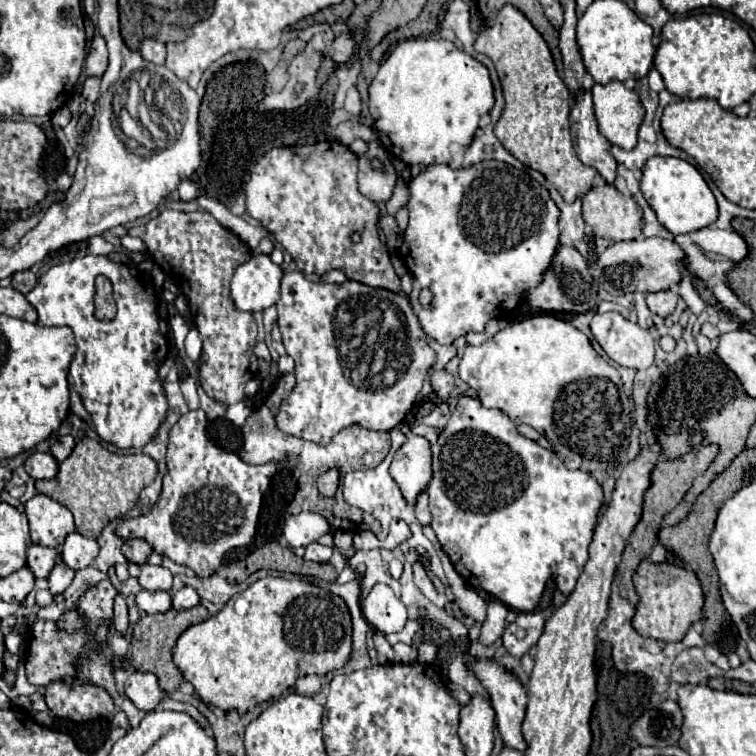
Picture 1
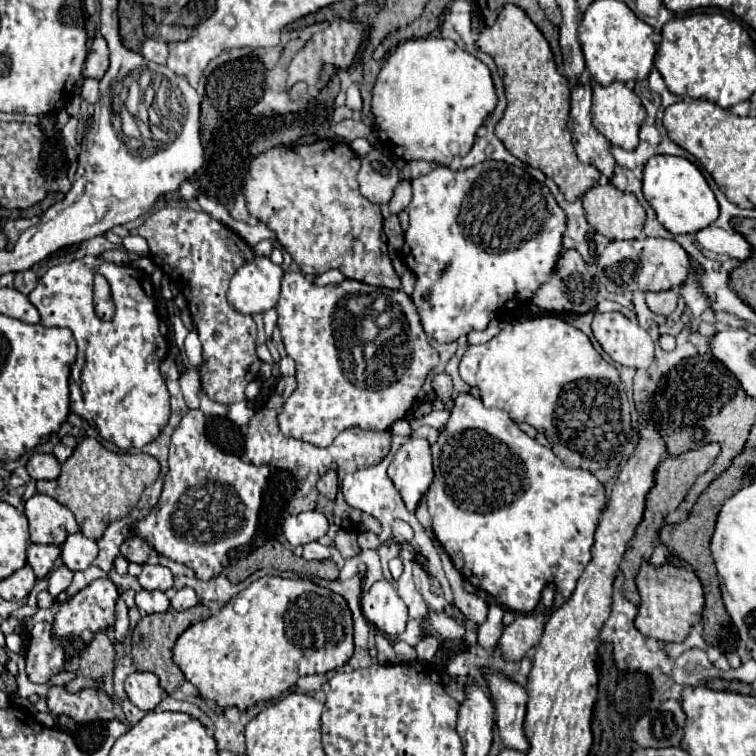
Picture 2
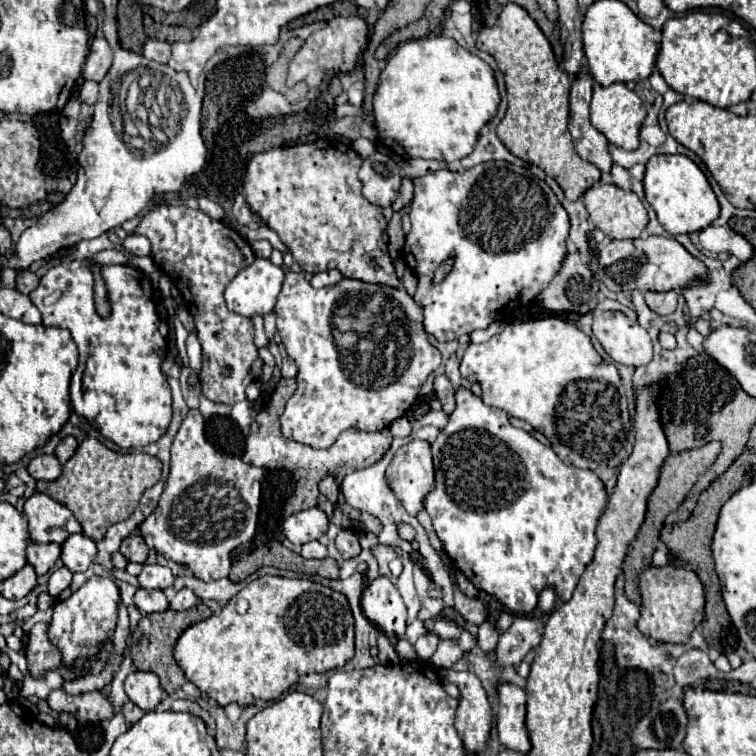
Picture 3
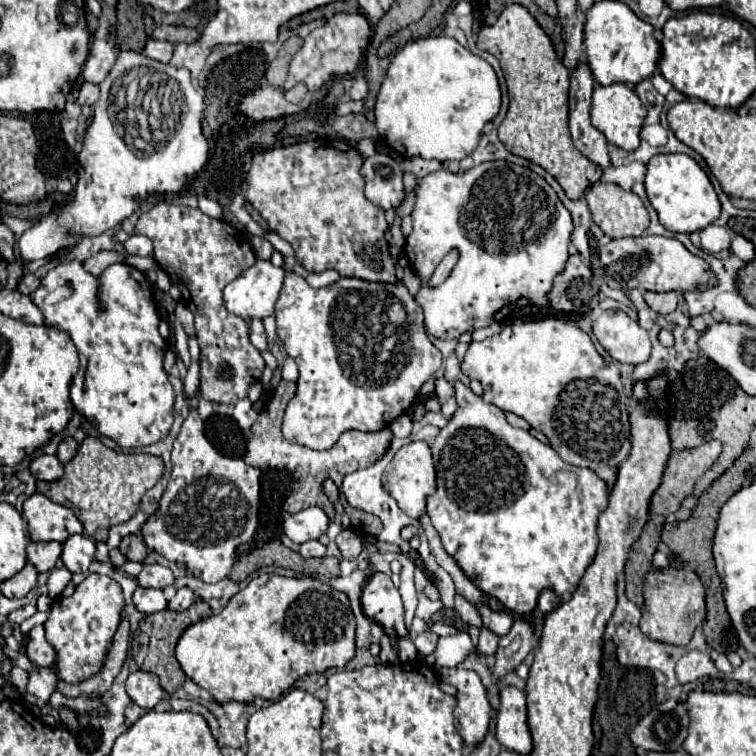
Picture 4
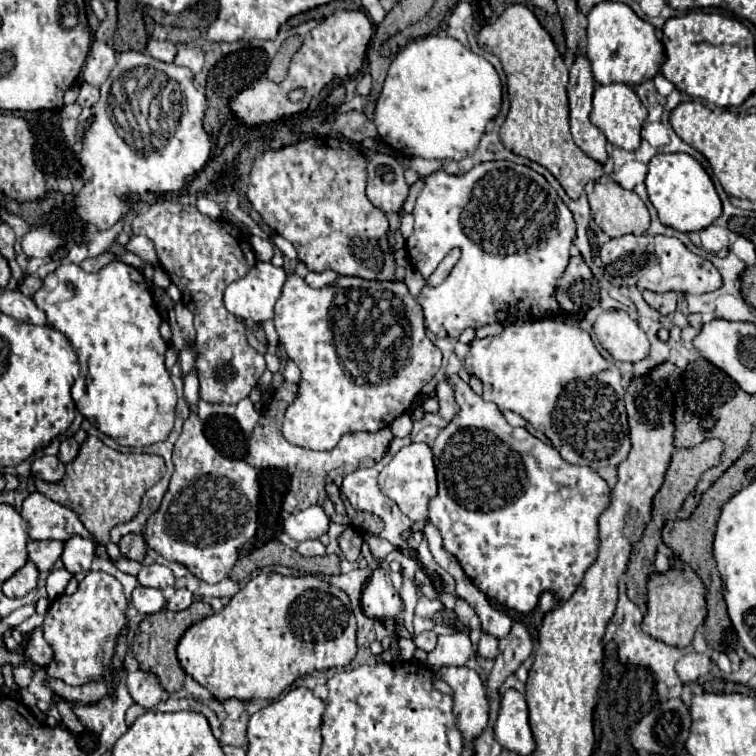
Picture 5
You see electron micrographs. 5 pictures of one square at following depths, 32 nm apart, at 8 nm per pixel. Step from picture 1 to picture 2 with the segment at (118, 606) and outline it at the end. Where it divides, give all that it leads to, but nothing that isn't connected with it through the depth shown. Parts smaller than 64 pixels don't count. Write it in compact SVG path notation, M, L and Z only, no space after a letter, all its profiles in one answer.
M120 598L116 602L116 624L114 624L114 640L124 642L128 636L128 608Z

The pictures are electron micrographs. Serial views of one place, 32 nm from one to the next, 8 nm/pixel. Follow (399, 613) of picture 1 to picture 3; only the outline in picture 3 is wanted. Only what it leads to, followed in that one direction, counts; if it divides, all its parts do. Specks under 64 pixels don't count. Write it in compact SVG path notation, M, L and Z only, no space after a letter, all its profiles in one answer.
M378 576L364 588L362 610L366 618L374 622L384 634L394 634L398 638L404 636L406 606L388 576Z

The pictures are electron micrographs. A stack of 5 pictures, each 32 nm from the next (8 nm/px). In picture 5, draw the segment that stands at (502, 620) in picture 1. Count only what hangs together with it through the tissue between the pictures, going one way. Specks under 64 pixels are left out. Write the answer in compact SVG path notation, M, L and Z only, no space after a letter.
M482 634L480 644L478 644L478 656L488 660L488 658L496 658L496 652L498 652L498 640L494 636Z

